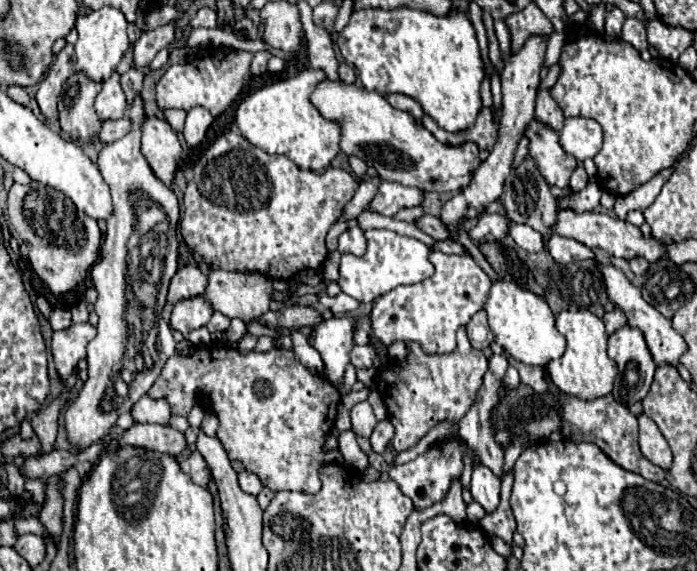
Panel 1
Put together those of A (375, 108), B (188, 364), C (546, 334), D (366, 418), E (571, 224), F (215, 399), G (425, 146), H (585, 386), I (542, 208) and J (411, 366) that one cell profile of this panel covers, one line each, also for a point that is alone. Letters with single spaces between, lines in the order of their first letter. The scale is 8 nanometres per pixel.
A G
B F
C
D
E
H
I
J

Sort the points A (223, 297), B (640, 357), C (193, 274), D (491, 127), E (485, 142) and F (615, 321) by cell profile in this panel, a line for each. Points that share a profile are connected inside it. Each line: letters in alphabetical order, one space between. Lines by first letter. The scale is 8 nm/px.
A
B
C
D E
F

